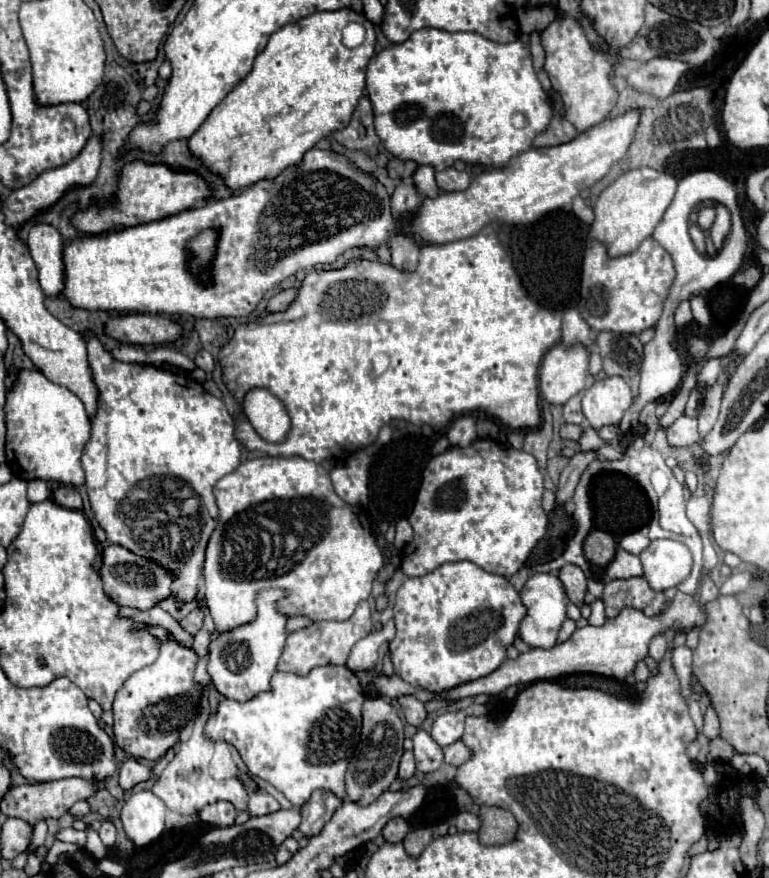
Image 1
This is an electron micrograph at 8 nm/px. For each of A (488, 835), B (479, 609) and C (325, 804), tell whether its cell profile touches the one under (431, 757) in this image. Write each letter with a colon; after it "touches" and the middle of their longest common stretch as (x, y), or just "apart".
A: apart
B: apart
C: apart

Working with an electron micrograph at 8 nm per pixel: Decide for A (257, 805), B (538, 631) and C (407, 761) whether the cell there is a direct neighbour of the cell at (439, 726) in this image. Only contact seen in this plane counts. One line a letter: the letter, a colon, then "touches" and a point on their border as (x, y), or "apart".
A: apart
B: apart
C: apart

